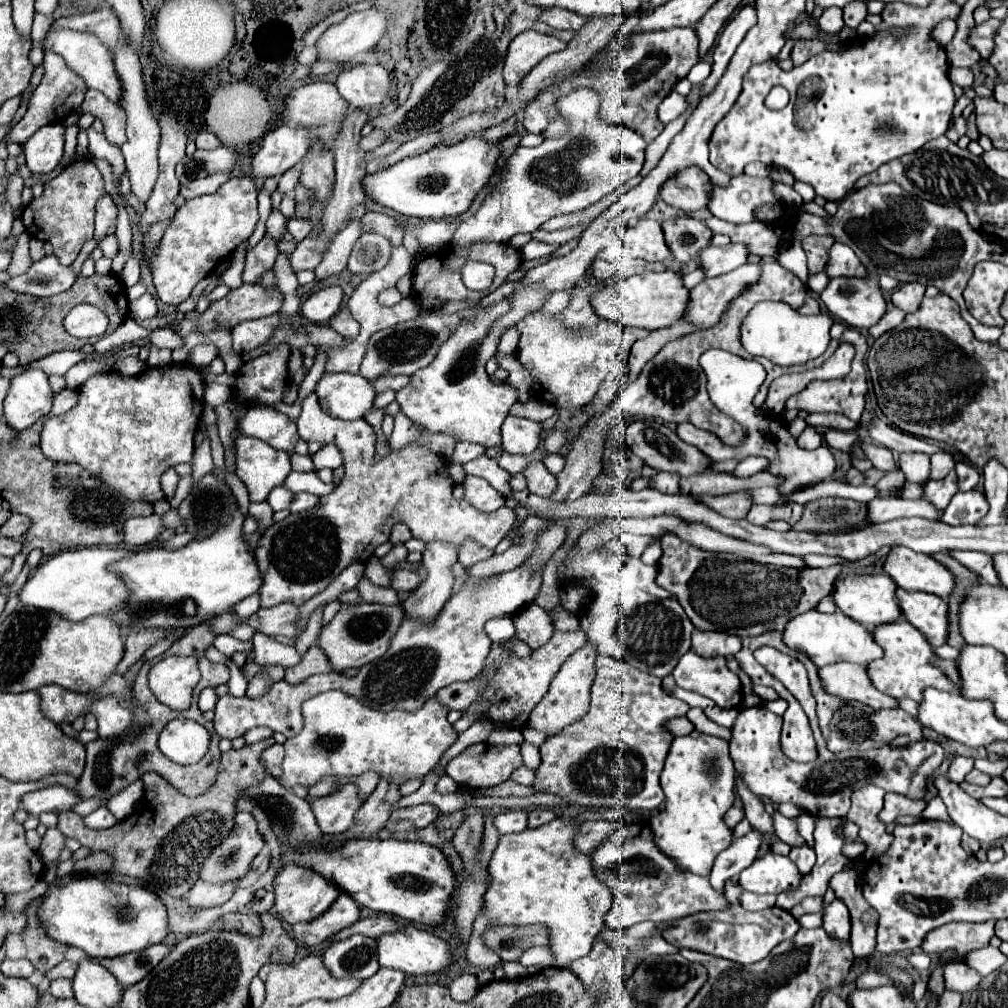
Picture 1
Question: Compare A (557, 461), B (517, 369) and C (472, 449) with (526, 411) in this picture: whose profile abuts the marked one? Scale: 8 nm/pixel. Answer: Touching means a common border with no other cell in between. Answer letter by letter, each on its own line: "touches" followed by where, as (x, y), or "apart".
A: apart
B: touches (524, 402)
C: apart

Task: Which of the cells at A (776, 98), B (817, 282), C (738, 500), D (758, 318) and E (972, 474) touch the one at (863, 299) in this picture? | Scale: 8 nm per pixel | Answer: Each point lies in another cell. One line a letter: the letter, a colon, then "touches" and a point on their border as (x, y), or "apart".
A: apart
B: touches (824, 288)
C: apart
D: touches (828, 314)
E: apart

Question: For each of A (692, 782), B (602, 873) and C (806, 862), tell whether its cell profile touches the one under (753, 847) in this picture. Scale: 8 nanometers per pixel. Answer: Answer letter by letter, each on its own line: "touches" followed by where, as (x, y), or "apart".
A: touches (718, 854)
B: touches (712, 885)
C: apart

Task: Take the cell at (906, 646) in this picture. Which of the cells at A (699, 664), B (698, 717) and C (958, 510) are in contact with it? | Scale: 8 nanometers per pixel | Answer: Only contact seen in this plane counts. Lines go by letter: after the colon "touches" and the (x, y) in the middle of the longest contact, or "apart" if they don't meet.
A: apart
B: apart
C: apart

